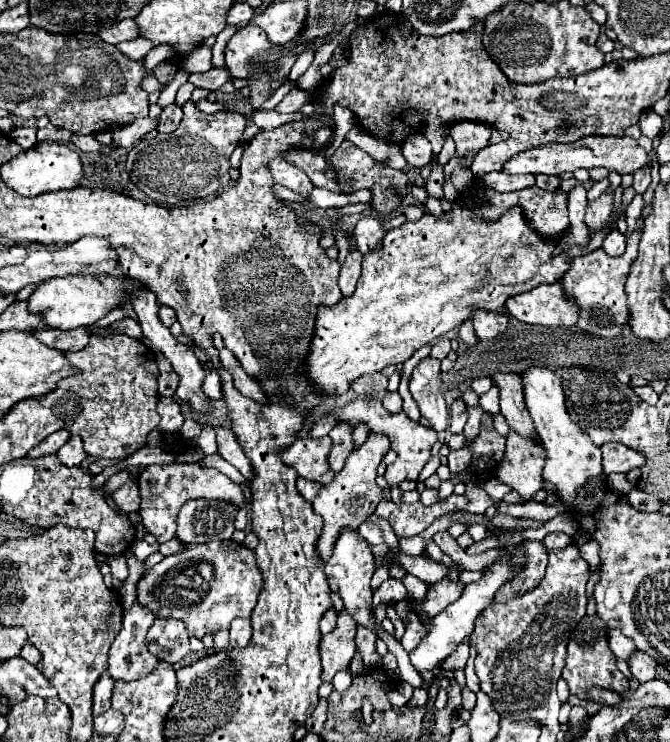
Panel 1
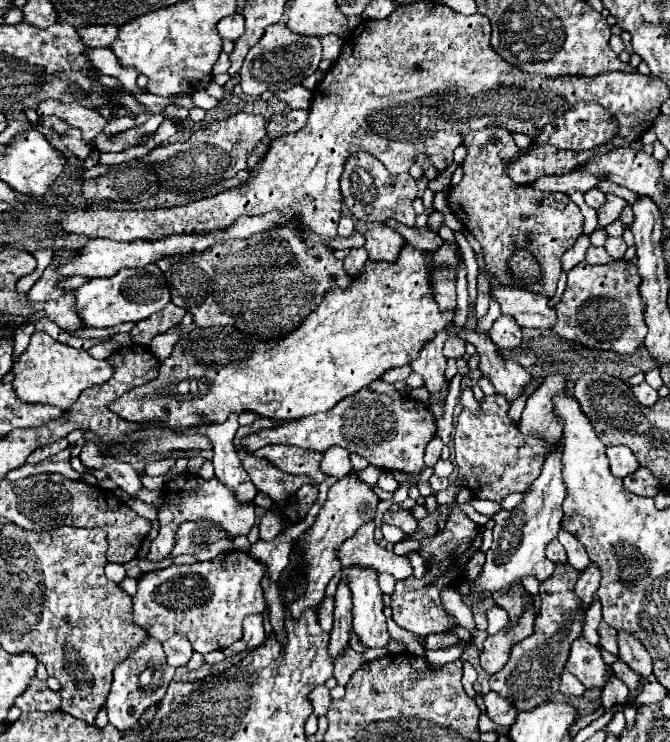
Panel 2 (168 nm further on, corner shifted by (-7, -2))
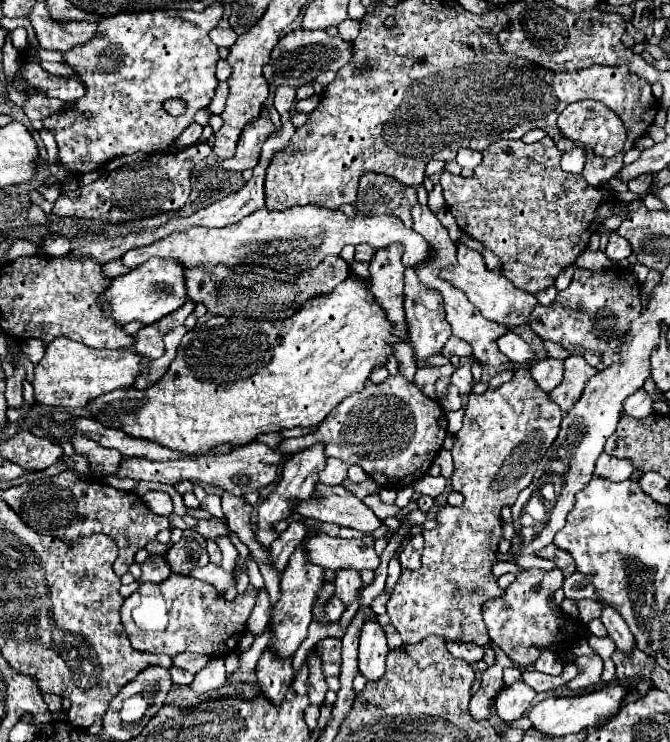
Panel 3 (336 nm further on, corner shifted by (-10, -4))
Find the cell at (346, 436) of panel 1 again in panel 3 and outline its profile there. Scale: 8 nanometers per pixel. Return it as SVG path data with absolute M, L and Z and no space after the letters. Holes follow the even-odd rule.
M328 459L318 481L322 485L340 485L346 477L348 477L348 465L338 459Z

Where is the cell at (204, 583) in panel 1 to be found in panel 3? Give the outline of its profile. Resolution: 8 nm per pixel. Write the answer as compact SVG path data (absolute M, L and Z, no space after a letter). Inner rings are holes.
M172 573L162 585L140 585L140 589L122 603L120 617L132 647L138 651L166 653L170 657L184 651L226 657L246 633L246 621L252 613L256 595L258 591L248 585L248 591L230 603L218 595L212 583Z

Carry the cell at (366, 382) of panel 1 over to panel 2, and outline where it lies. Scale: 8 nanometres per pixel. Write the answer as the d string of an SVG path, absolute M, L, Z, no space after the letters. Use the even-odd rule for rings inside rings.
M397 367L397 369L389 369L385 371L385 375L381 377L381 381L387 381L387 383L395 383L395 381L403 381L407 375L411 373L411 367Z

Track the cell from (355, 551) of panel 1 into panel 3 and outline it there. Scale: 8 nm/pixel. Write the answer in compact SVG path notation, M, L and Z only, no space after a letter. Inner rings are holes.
M366 621L362 627L358 651L358 671L366 677L366 681L380 681L384 677L388 651L386 635L378 621Z

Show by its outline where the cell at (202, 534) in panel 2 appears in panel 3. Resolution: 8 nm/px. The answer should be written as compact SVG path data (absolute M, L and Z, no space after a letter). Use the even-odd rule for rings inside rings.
M184 531L180 543L172 545L166 553L166 563L172 573L188 575L194 567L204 567L208 563L206 539L196 531Z

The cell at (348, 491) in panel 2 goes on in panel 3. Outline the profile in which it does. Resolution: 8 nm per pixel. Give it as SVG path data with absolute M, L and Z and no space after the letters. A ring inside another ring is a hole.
M298 545L298 549L290 555L290 561L284 569L284 573L280 575L282 581L280 581L280 599L278 603L274 605L272 613L270 613L270 621L268 621L268 627L266 627L266 633L256 637L252 647L244 653L240 653L240 667L230 673L226 677L226 685L238 685L238 683L250 683L254 685L256 683L256 665L258 665L258 659L260 655L270 649L278 659L288 659L296 653L296 649L300 647L300 643L306 639L306 633L308 633L308 625L312 621L312 607L314 607L314 599L318 597L318 589L322 587L322 579L324 579L324 571L318 569L318 565L310 565L306 561L306 555L302 551L302 547Z

